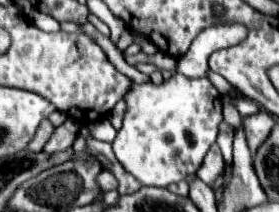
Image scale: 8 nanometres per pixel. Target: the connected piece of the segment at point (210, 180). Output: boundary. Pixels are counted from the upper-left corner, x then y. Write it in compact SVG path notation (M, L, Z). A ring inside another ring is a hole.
M215 143L215 145L209 149L209 153L205 155L203 167L197 171L197 175L199 175L201 179L205 179L207 185L213 185L213 183L221 177L223 169L225 169L225 159L223 159L223 155L221 155L221 151L219 151L219 145Z

